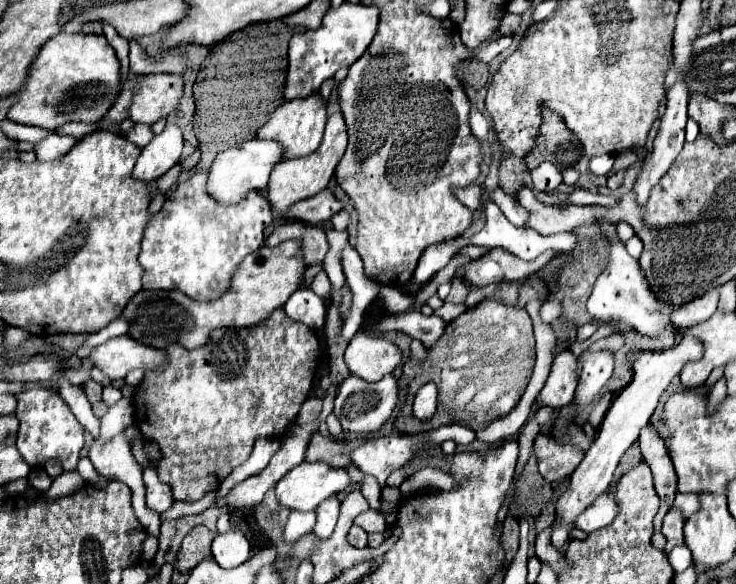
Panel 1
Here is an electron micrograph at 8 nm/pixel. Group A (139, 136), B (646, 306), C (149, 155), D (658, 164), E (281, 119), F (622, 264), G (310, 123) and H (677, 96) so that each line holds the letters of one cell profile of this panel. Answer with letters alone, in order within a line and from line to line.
A
B F
C
D H
E G

